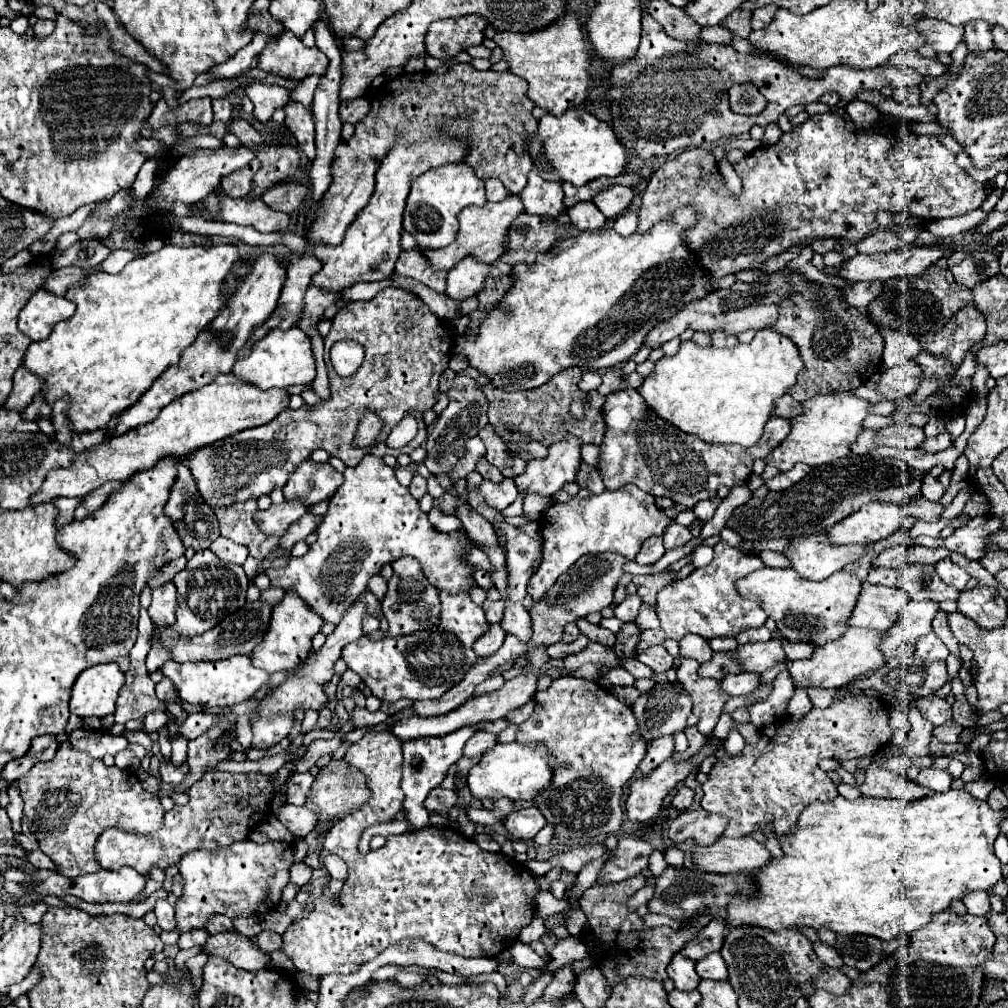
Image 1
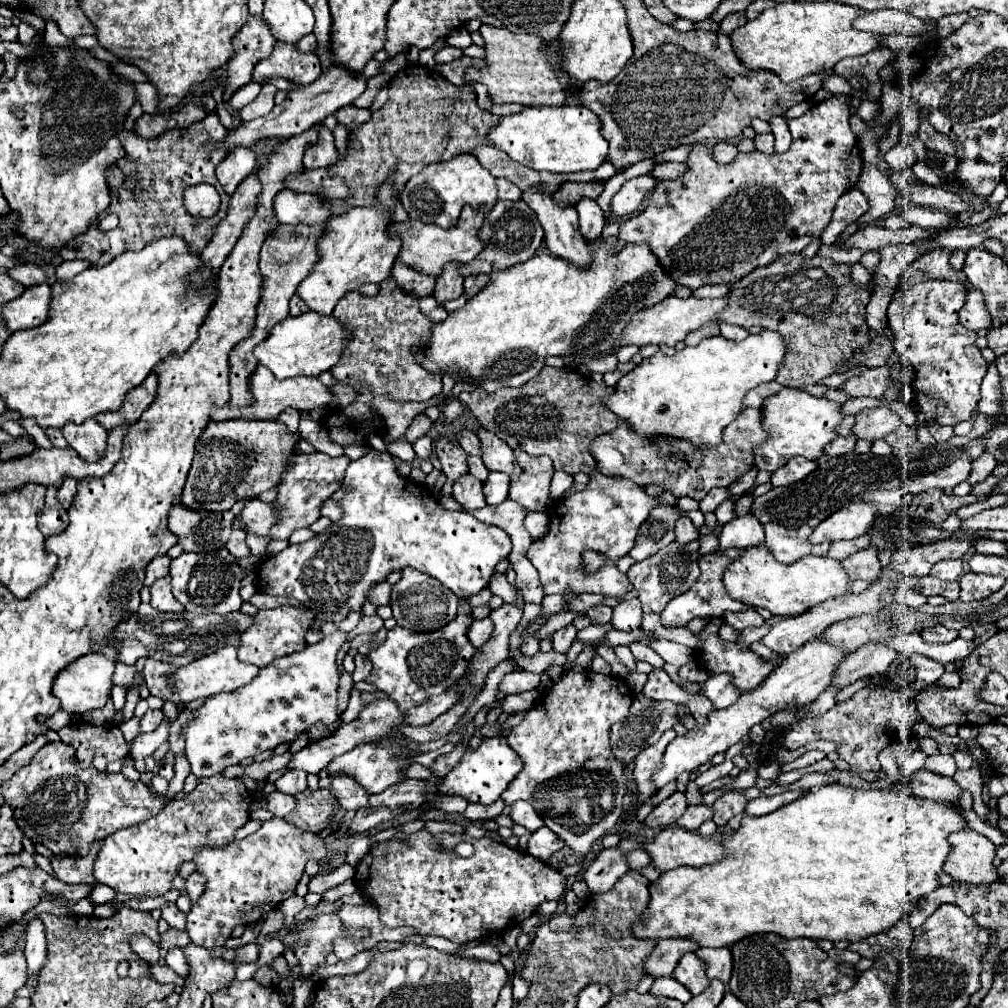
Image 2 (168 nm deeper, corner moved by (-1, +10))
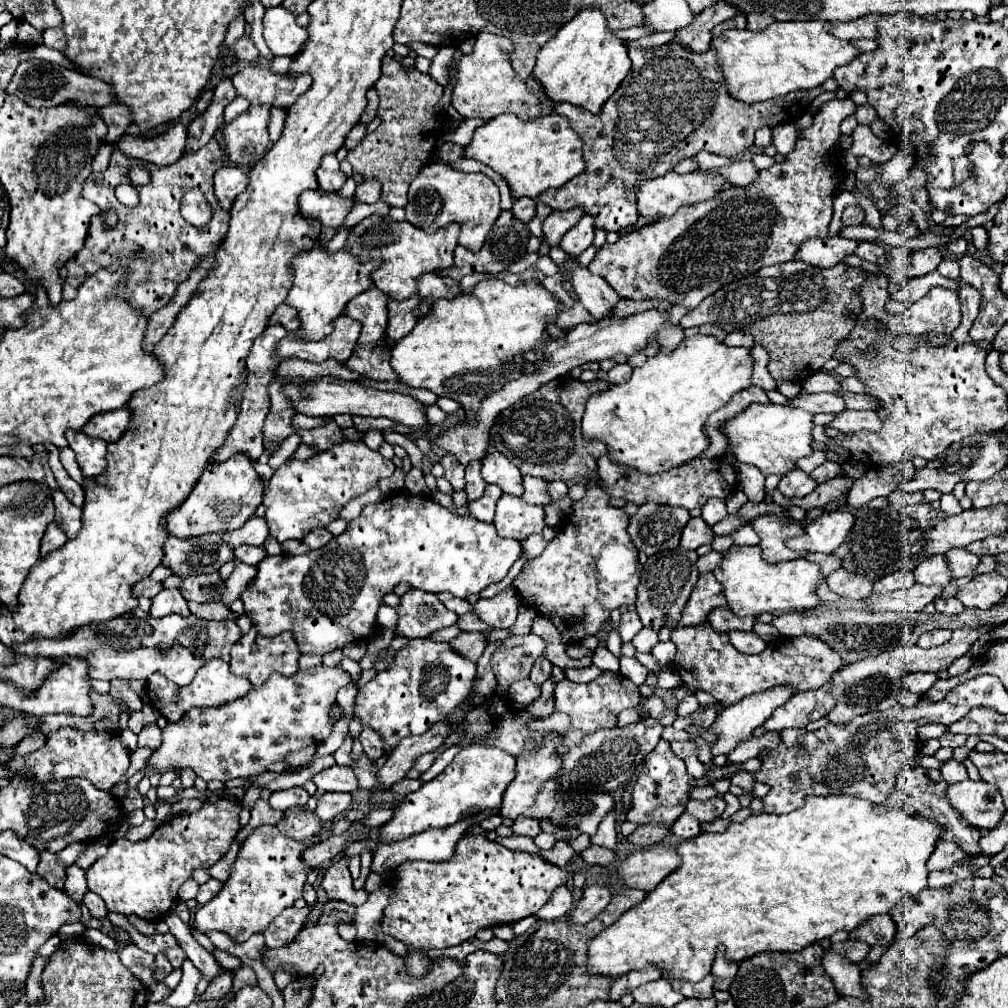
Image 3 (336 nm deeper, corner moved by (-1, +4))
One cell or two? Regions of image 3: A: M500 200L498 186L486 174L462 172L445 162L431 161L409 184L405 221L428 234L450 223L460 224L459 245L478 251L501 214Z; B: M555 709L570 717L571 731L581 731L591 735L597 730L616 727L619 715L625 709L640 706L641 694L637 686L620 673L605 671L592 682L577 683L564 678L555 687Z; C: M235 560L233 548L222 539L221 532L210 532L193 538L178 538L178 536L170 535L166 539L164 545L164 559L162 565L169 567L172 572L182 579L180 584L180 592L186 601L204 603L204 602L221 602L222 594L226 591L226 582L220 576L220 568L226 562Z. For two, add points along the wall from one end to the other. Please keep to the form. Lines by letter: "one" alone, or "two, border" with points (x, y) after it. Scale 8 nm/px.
A: one
B: one
C: two, border (218, 571), (190, 573), (185, 574), (181, 578)

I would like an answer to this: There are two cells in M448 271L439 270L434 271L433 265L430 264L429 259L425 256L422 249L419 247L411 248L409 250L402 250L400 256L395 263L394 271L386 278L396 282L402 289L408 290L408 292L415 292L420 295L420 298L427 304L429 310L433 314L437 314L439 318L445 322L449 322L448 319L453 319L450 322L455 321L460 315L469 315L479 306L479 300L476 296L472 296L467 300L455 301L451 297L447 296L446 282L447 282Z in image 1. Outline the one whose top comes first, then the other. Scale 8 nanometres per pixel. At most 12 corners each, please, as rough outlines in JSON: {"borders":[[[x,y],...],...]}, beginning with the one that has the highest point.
{"borders":[[[419,247],[402,250],[395,273],[446,292],[448,271],[434,271]],[[393,271],[386,278],[415,292],[445,322],[469,315],[479,306],[472,296],[455,301],[445,293]]]}

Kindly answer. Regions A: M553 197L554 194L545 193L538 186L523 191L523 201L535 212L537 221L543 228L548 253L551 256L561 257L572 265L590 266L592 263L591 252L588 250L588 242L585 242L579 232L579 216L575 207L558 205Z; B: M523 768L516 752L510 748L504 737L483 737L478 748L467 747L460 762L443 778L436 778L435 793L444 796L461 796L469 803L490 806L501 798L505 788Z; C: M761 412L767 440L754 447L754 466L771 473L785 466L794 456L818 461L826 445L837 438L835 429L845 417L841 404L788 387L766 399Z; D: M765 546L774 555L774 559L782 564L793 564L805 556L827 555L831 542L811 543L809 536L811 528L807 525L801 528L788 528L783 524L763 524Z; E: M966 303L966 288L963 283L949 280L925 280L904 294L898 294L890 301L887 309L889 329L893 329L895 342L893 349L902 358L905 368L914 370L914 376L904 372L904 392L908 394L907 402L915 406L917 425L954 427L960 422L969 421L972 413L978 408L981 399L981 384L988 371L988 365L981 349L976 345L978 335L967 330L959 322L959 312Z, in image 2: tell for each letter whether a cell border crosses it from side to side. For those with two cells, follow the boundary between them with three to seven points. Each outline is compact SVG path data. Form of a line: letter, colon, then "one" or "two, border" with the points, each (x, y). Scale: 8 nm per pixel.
A: one
B: one
C: one
D: one
E: one

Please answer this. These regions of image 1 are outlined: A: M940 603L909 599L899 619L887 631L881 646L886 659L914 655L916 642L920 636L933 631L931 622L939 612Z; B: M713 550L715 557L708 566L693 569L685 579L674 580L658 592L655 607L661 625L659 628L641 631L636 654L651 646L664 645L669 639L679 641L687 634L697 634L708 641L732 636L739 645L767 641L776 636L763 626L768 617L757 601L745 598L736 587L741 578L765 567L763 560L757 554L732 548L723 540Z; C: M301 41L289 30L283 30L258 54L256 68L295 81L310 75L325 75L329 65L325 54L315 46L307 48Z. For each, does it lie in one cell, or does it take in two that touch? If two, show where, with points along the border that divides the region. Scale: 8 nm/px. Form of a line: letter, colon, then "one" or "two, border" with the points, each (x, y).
A: one
B: two, border (762, 626), (744, 629), (735, 637)
C: one

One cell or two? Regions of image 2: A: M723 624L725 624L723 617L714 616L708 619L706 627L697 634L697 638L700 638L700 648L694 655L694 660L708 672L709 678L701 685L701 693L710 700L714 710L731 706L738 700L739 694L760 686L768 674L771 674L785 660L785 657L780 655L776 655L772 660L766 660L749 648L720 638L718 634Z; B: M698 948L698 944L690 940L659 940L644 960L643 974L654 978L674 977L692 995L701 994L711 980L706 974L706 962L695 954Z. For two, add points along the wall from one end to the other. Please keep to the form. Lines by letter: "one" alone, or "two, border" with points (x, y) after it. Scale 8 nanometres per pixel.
A: two, border (709, 676), (716, 673), (726, 673), (740, 693)
B: two, border (694, 953), (685, 953), (678, 960), (671, 975)

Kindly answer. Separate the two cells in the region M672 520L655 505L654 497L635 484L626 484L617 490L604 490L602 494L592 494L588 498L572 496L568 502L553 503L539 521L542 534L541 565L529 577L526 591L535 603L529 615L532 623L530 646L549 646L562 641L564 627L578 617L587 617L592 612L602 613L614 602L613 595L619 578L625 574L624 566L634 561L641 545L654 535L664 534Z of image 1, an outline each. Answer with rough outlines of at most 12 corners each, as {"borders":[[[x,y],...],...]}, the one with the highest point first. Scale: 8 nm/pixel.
{"borders":[[[635,484],[553,503],[539,521],[544,598],[581,556],[634,561],[672,520]],[[589,553],[557,578],[529,615],[530,646],[562,641],[578,617],[602,613],[622,554]]]}

